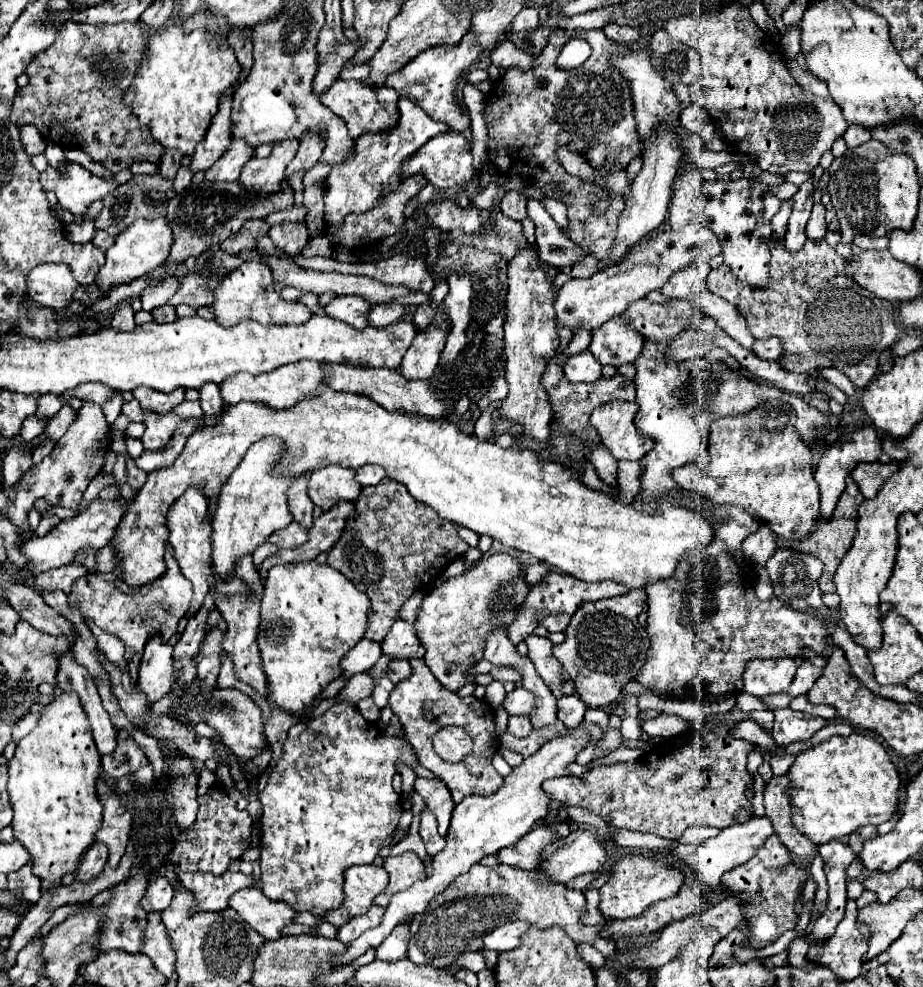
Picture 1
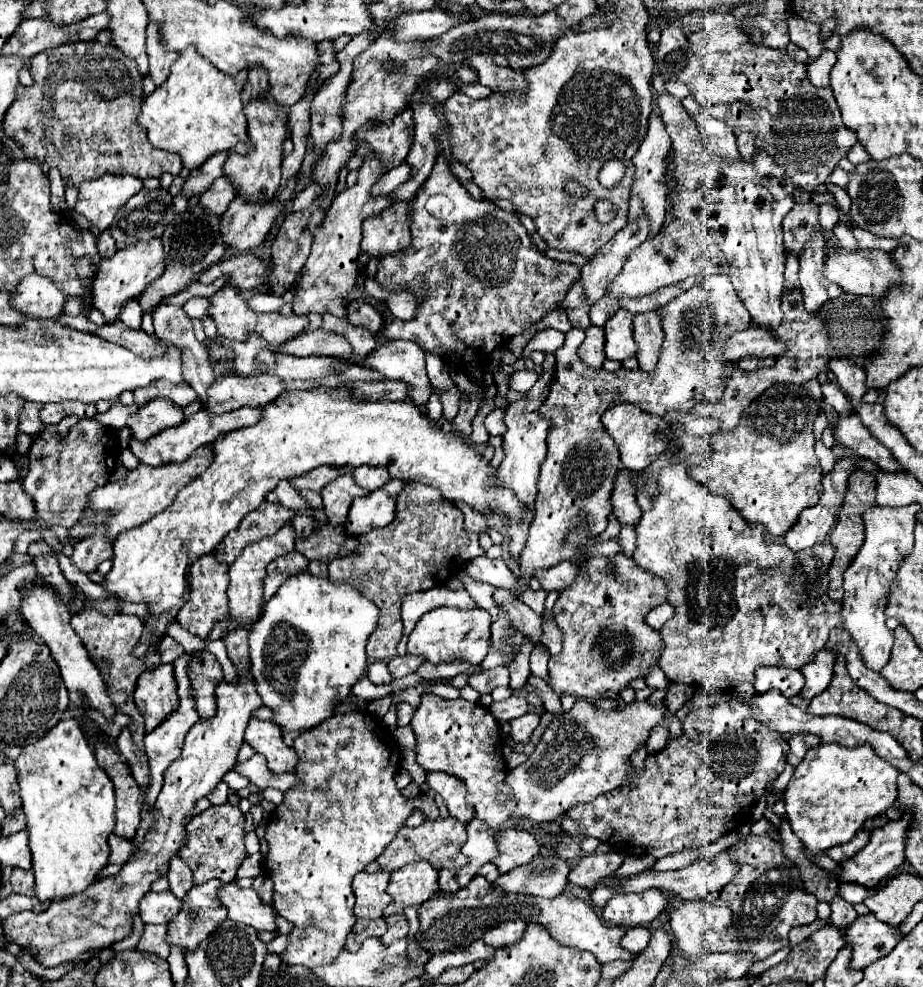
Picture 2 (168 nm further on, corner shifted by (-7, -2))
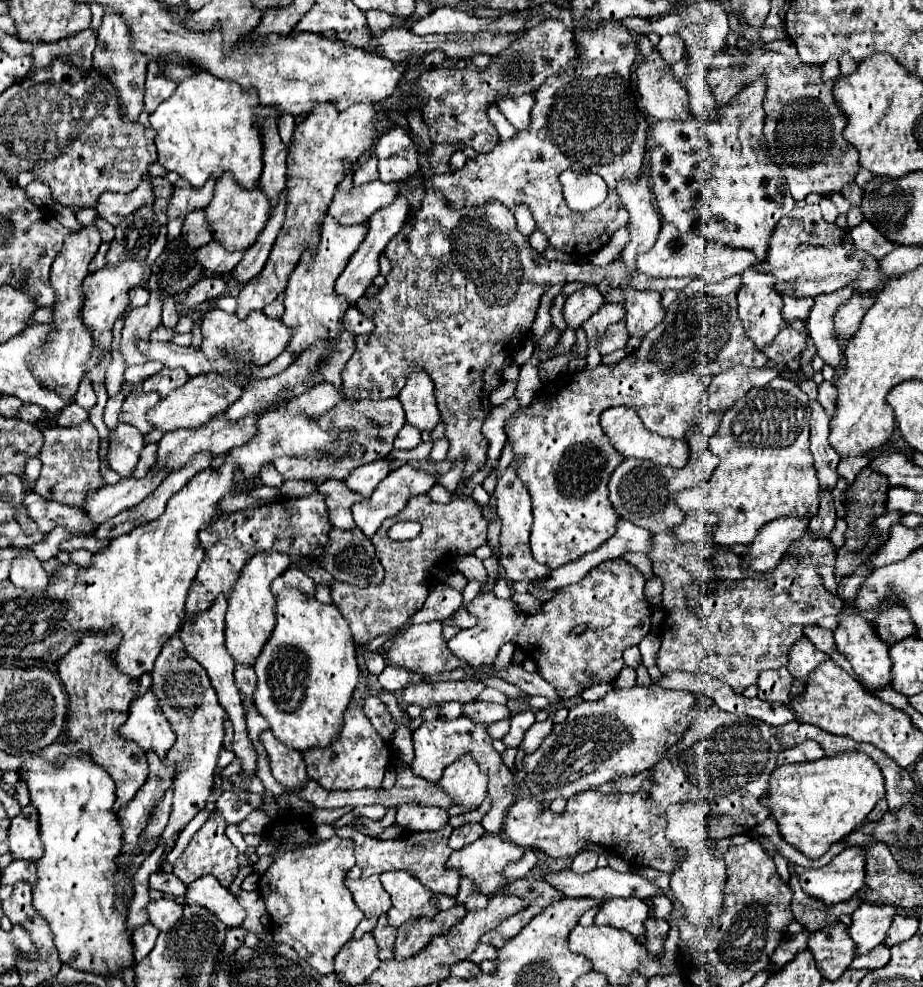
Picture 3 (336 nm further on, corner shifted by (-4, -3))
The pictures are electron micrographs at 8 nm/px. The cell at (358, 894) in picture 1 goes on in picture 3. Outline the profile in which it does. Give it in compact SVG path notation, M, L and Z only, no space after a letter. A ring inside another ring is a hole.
M378 876L370 878L358 878L358 880L346 880L348 890L354 896L356 906L364 912L364 920L358 924L354 938L362 938L366 932L372 932L380 914L386 914L390 910L390 896L382 888Z

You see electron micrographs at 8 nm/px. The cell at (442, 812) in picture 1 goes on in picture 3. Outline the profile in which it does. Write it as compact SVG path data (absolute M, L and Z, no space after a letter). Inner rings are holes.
M464 754L444 770L438 786L448 792L460 806L480 806L486 798L488 776L476 766L470 754Z

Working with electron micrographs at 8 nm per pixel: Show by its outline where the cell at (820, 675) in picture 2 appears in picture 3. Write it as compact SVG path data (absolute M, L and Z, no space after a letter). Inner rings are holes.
M806 636L800 638L792 650L788 652L788 670L794 678L806 682L808 674L822 662L826 662L828 656L824 652L820 652Z

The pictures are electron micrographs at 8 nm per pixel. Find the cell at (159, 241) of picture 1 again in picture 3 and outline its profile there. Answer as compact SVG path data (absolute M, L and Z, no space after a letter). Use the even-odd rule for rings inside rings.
M126 260L126 262L120 262L116 266L104 266L102 270L84 278L82 318L84 318L84 324L88 326L88 332L92 334L92 342L94 342L92 344L92 358L88 360L86 370L92 370L100 362L100 354L104 350L110 350L112 326L128 308L128 290L144 284L144 280L148 280L148 278L150 278L150 272L148 272L148 266L144 260Z

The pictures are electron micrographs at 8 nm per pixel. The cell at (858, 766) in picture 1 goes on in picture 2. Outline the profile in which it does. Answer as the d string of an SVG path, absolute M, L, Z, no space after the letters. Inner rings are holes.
M835 743L811 749L795 767L785 789L785 809L793 833L811 853L851 841L867 819L885 815L897 801L899 771L883 761L869 745L841 747Z

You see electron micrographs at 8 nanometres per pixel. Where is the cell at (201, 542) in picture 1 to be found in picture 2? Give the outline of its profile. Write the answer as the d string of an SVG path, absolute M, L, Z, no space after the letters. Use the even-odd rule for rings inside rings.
M215 551L211 553L203 553L203 557L199 557L195 563L191 563L189 567L189 587L191 587L191 597L189 601L179 609L177 621L193 635L205 639L209 635L209 631L213 629L213 625L217 621L221 621L227 613L227 585L229 585L229 577L227 577L227 563L217 561Z

